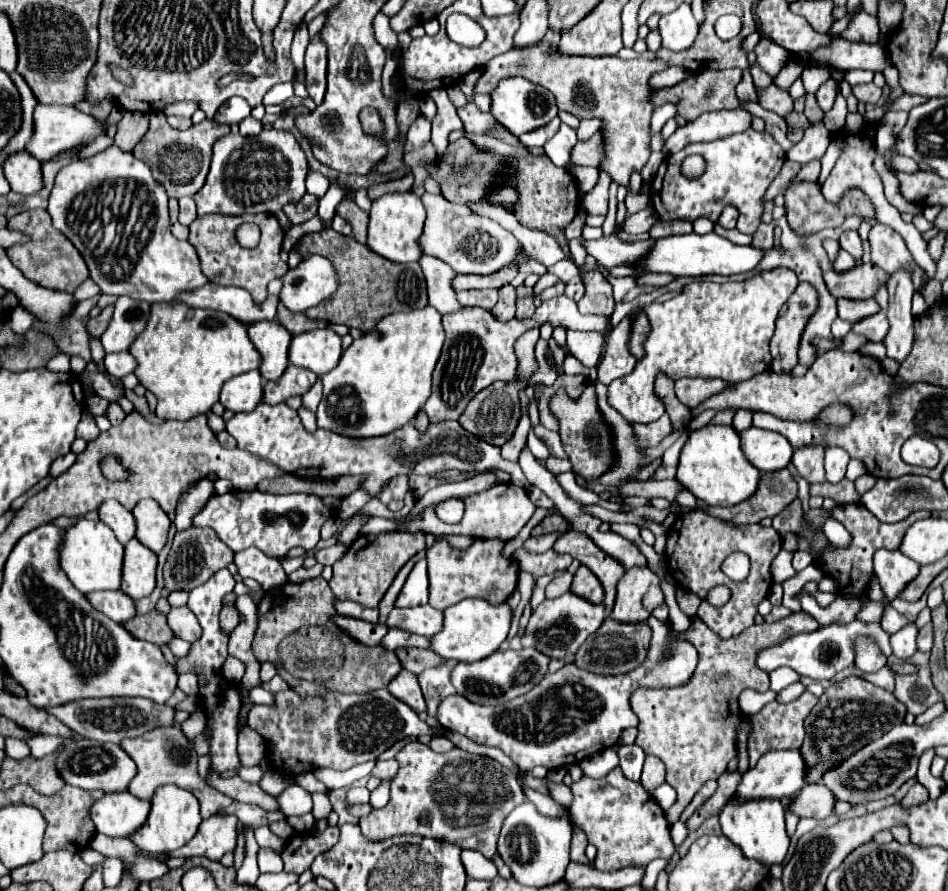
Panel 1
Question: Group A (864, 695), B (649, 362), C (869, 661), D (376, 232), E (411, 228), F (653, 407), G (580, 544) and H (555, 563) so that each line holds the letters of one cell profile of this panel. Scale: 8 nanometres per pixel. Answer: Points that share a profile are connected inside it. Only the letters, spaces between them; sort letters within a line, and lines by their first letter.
A
B F
C
D E
G
H

